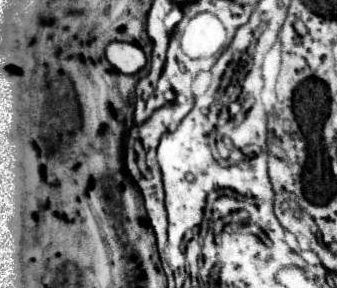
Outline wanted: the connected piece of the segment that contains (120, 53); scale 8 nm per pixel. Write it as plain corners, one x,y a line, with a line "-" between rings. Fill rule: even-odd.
112,42
106,48
106,58
122,74
136,74
146,64
144,52
128,42

